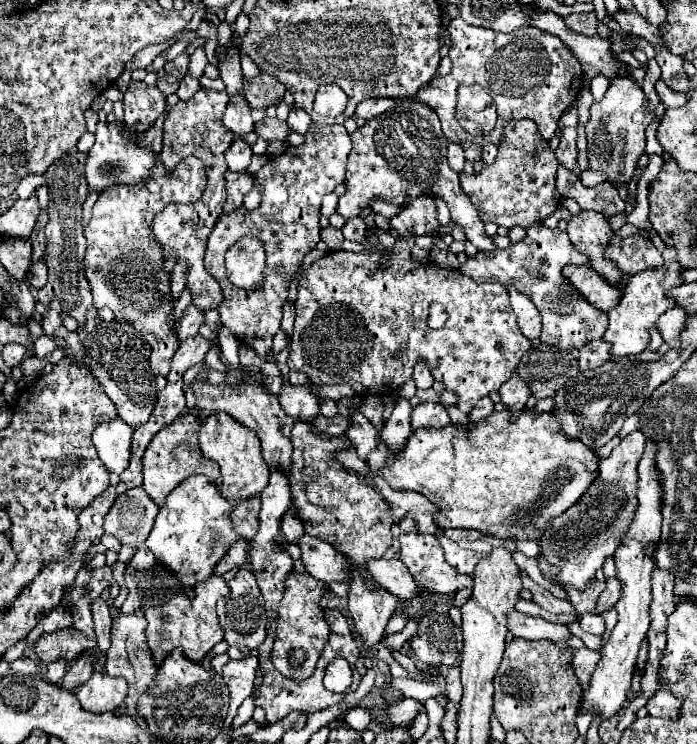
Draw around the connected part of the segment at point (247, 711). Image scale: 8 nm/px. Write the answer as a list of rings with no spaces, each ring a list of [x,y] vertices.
[[[250,696],[250,698],[246,698],[246,702],[238,708],[238,714],[236,714],[234,720],[232,720],[232,728],[244,726],[244,724],[252,718],[252,712],[254,712],[254,706],[252,706],[252,696]]]

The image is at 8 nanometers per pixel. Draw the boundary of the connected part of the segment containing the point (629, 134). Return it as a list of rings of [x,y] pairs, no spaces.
[[[620,78],[620,82],[610,82],[604,100],[592,104],[590,122],[586,124],[588,160],[592,170],[606,172],[612,184],[628,184],[630,178],[634,176],[638,158],[644,154],[646,146],[644,130],[652,120],[654,114],[648,110],[648,100],[638,80]]]

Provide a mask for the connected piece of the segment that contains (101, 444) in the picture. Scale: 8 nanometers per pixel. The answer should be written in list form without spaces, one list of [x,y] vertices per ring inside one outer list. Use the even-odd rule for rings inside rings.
[[[120,418],[96,426],[92,440],[100,460],[110,472],[120,474],[126,470],[130,460],[130,438],[132,438],[132,428]]]

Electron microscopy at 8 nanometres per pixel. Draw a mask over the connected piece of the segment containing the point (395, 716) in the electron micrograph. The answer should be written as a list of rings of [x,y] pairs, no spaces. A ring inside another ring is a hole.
[[[400,698],[392,702],[392,710],[388,710],[388,720],[394,726],[408,726],[416,718],[416,714],[422,710],[422,702],[414,698]]]

